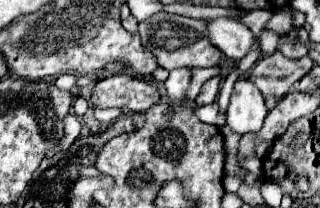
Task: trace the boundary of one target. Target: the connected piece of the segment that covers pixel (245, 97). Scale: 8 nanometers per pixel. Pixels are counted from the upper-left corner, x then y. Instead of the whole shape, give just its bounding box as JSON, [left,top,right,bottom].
[228,77,268,135]

